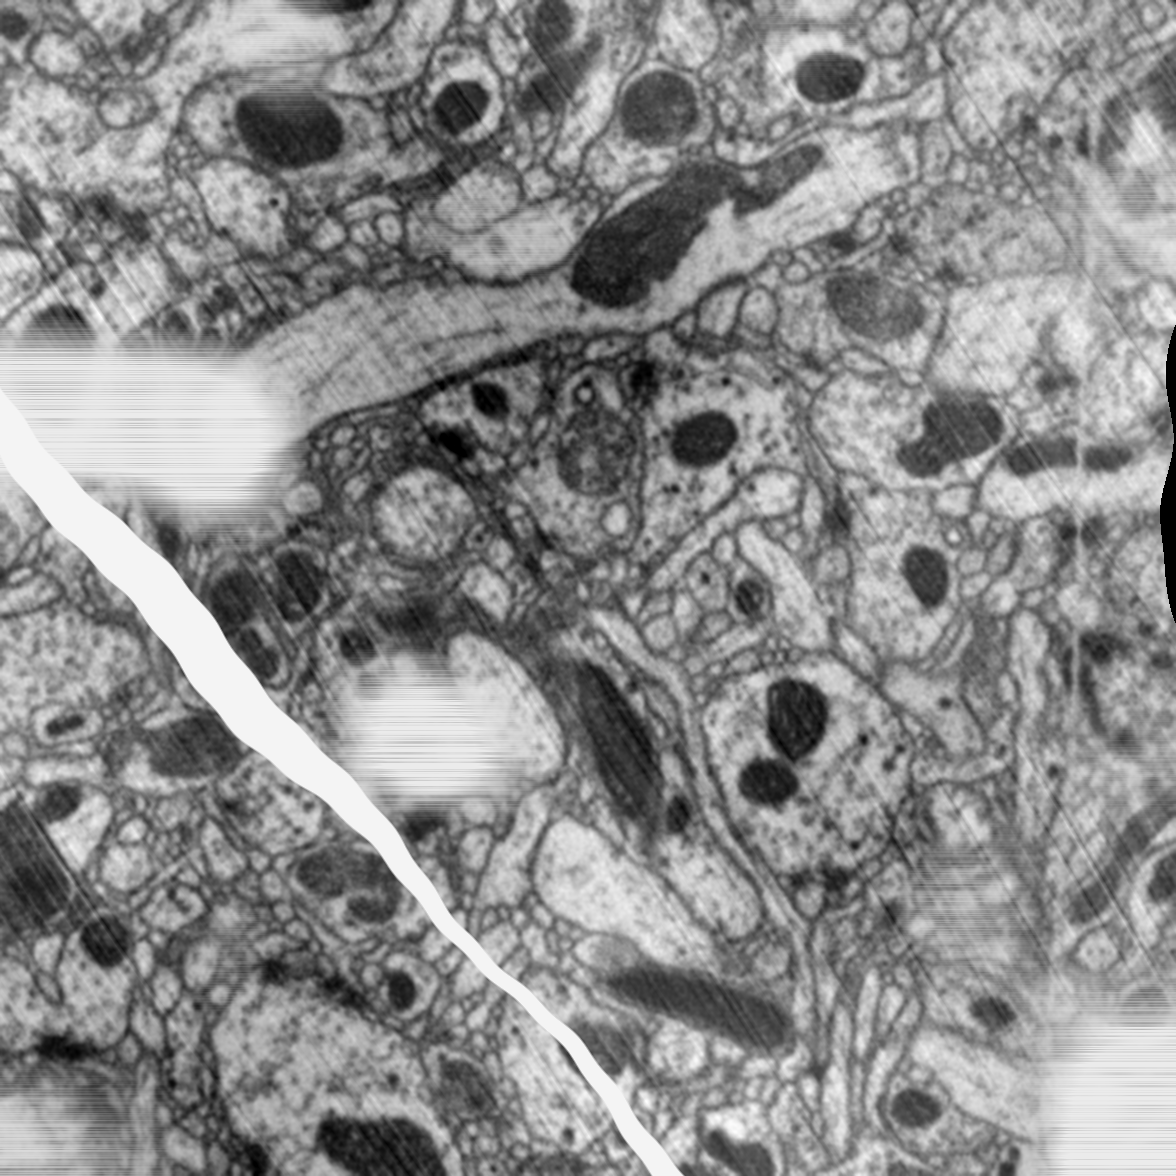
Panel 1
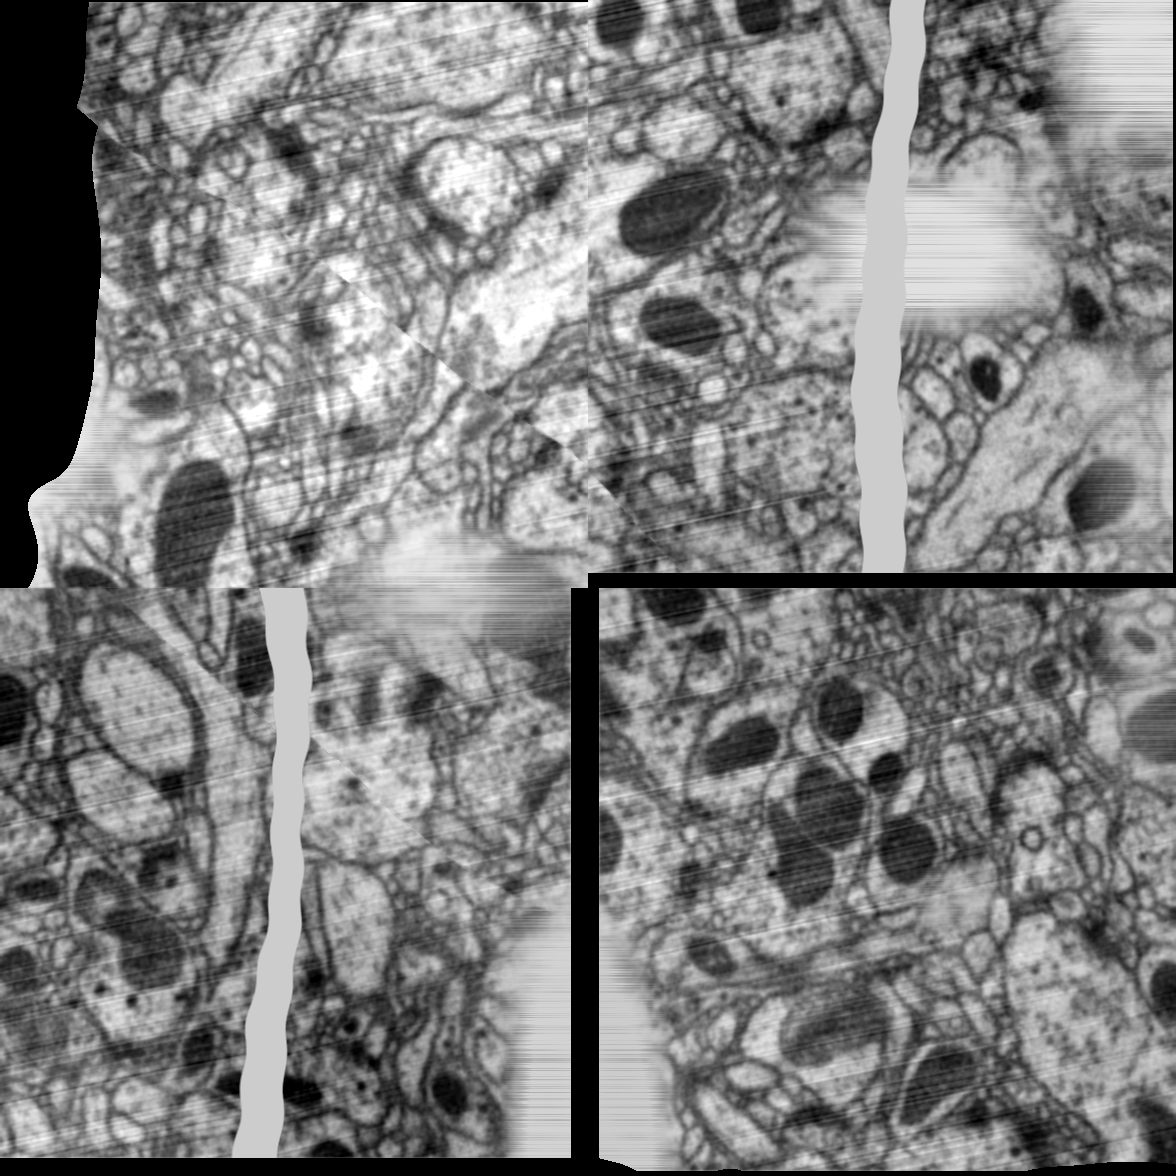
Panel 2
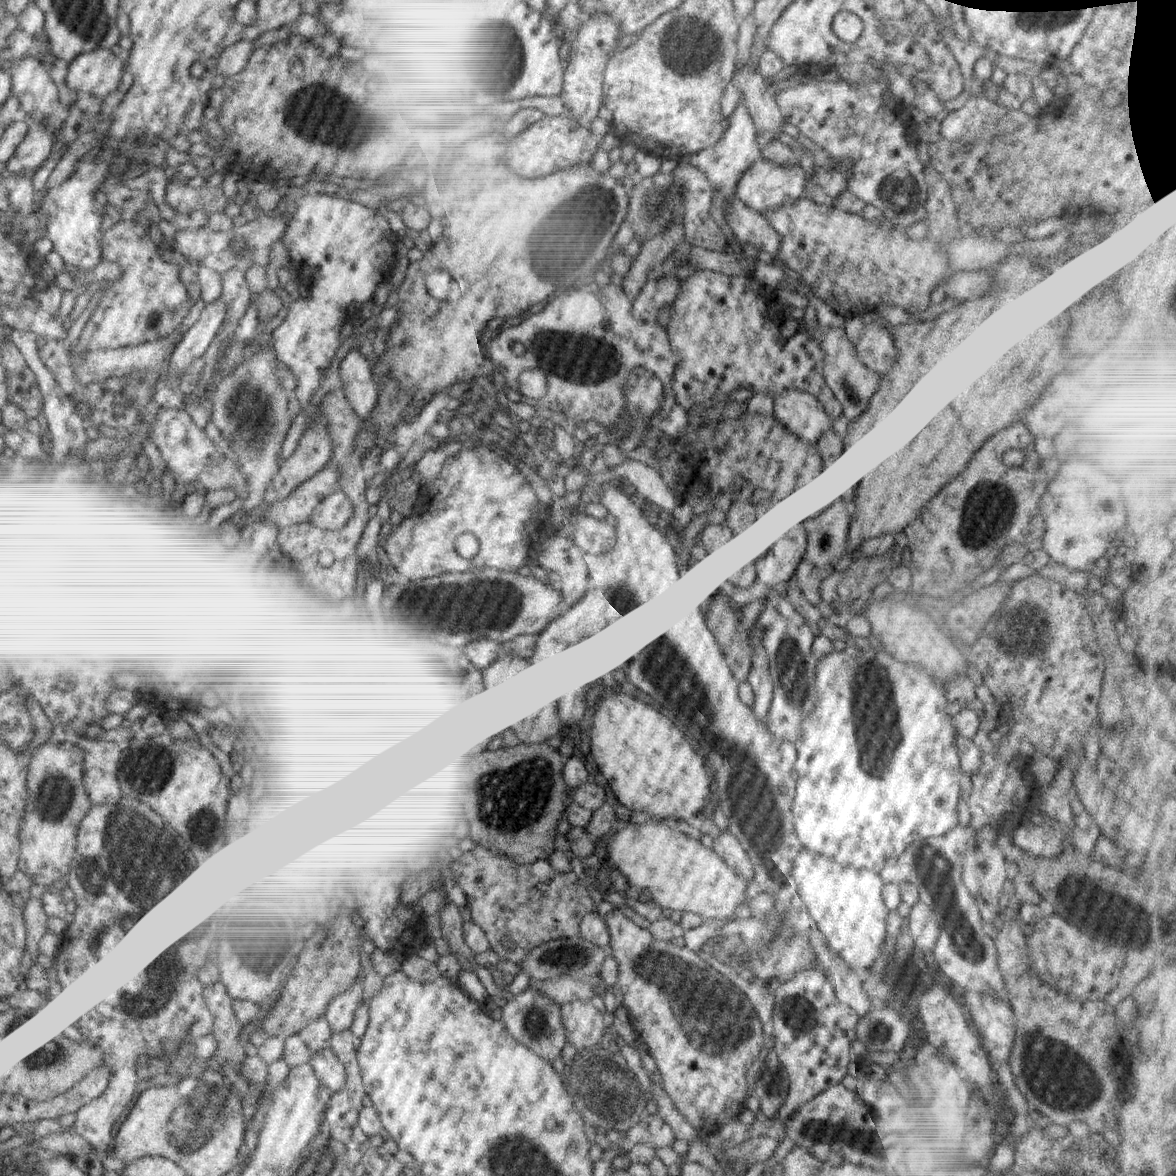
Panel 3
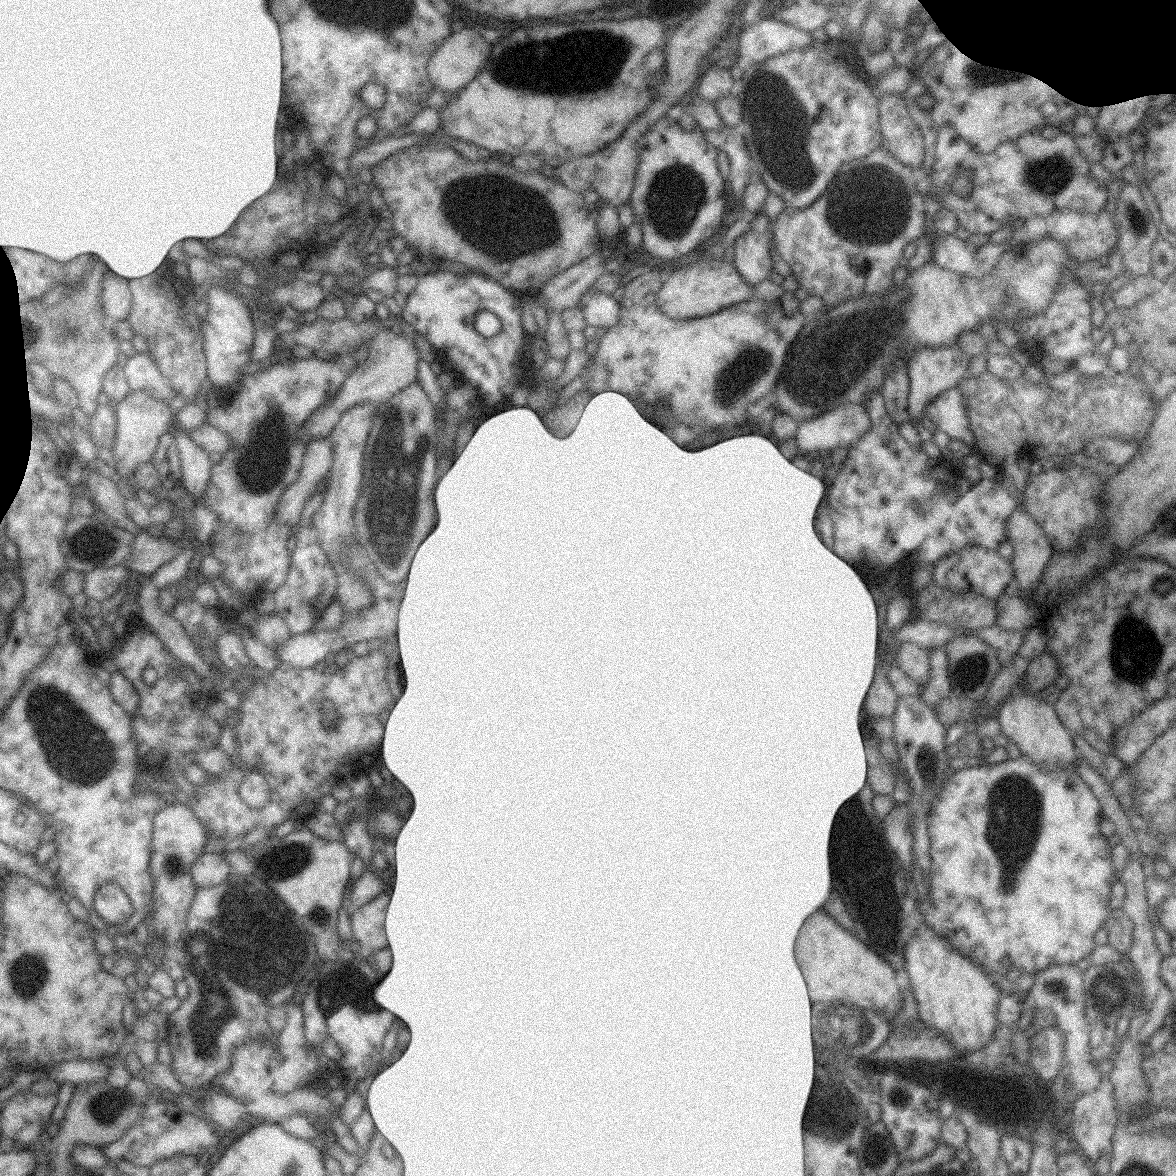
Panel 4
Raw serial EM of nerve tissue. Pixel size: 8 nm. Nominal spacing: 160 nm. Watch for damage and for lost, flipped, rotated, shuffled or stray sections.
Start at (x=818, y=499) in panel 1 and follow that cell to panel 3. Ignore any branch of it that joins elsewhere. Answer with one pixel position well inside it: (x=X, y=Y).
(x=850, y=380)

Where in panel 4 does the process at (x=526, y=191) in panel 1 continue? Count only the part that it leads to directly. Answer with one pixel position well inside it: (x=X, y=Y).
(x=752, y=249)

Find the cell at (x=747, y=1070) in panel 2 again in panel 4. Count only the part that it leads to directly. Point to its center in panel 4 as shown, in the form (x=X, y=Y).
(x=394, y=1168)

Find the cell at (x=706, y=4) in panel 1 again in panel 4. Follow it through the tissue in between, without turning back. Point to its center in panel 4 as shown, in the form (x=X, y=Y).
(x=902, y=137)

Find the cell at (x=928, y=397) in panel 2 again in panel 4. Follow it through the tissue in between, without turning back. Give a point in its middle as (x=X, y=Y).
(x=973, y=569)

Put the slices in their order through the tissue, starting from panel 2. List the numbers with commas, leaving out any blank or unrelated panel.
2, 3, 4, 1

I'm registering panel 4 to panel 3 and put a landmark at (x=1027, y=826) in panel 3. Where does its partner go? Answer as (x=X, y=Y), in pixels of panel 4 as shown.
(x=1154, y=961)

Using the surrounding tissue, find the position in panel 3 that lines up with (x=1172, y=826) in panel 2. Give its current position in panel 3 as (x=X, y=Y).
(x=522, y=889)

